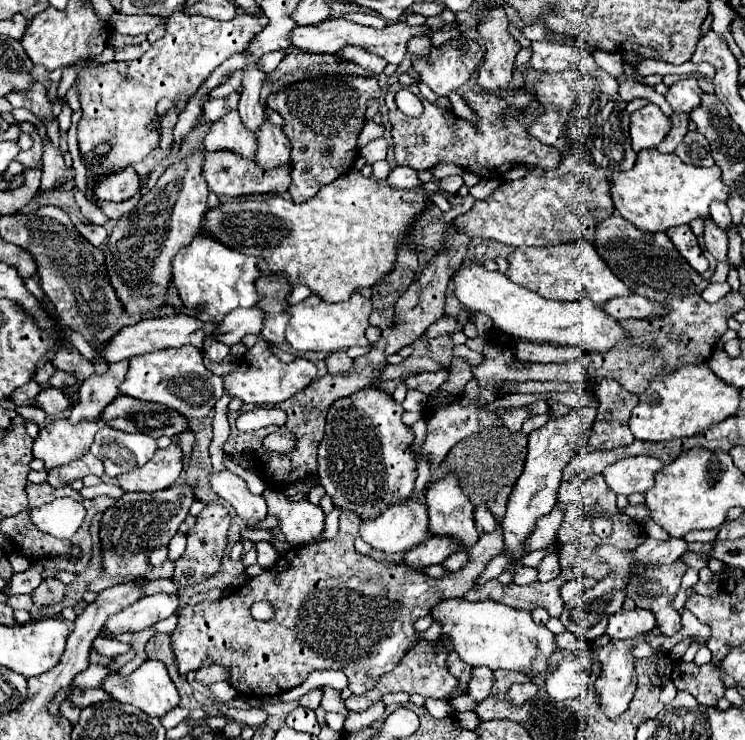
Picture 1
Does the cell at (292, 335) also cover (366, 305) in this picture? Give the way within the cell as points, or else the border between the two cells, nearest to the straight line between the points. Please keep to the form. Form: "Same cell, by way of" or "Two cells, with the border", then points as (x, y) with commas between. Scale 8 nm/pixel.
Same cell, by way of (293, 339), (333, 327)

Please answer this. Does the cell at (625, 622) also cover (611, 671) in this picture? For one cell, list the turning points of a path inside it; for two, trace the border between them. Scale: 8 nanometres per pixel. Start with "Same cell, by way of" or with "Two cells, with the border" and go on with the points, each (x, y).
Two cells, with the border (605, 635), (608, 635), (610, 638), (613, 639), (627, 640), (639, 637), (641, 633), (649, 632), (650, 634)

